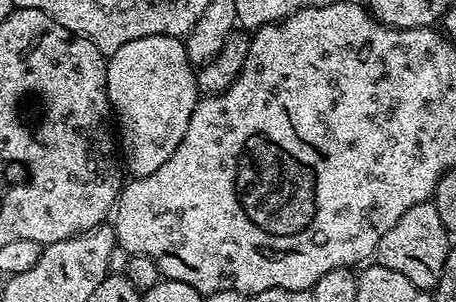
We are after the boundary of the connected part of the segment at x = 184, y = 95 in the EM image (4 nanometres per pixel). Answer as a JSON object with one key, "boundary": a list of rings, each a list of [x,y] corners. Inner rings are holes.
{"boundary":[[[149,36],[124,42],[120,50],[109,53],[106,89],[116,117],[125,171],[134,178],[152,174],[184,138],[192,110],[200,99],[196,68],[190,63],[185,43],[177,36]]]}

